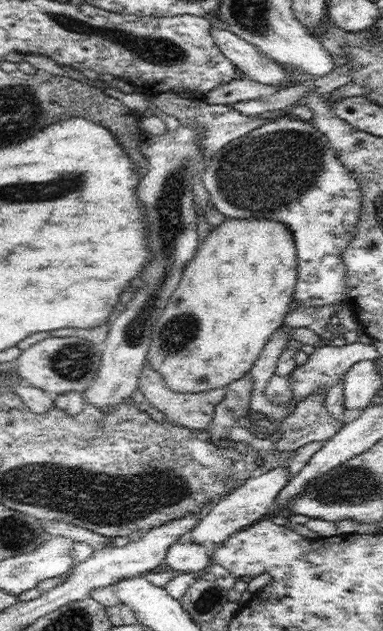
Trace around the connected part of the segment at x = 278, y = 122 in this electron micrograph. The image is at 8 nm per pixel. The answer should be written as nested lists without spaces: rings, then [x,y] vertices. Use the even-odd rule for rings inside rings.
[[[277,114],[274,118],[263,123],[259,128],[248,132],[245,137],[236,138],[234,141],[228,142],[217,154],[212,156],[211,164],[206,167],[202,174],[202,182],[206,190],[210,194],[210,201],[215,205],[215,208],[226,218],[266,218],[283,222],[291,228],[293,236],[295,236],[295,246],[297,246],[297,285],[293,291],[293,302],[296,302],[300,307],[304,306],[325,306],[337,304],[347,296],[346,279],[347,267],[343,264],[343,250],[349,246],[349,242],[355,238],[357,231],[358,216],[362,209],[361,191],[359,183],[355,175],[347,170],[343,163],[337,158],[330,142],[327,142],[327,137],[318,129],[311,121],[304,121],[292,115],[282,116]]]

